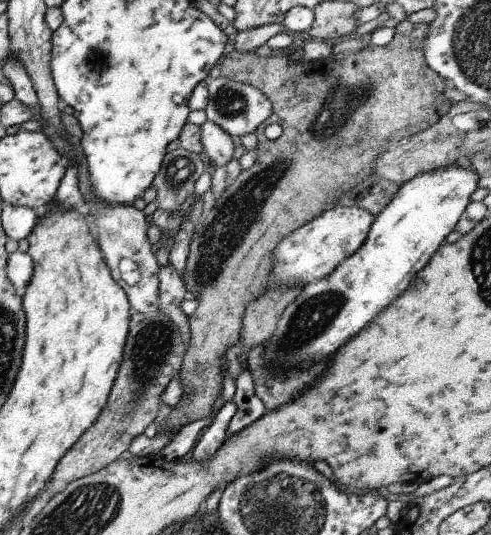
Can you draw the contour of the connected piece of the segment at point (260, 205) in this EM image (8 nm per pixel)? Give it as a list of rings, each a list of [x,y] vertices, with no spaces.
[[[404,20],[400,23],[395,22],[390,24],[389,30],[390,36],[384,47],[372,46],[368,43],[360,52],[344,56],[342,60],[334,60],[334,58],[330,58],[330,55],[316,62],[308,62],[303,58],[300,58],[300,60],[290,60],[288,55],[259,58],[256,54],[232,50],[232,52],[226,54],[224,58],[218,61],[220,65],[220,77],[225,77],[229,80],[237,81],[238,83],[248,84],[256,88],[259,92],[262,92],[264,96],[268,98],[268,102],[271,104],[271,114],[266,119],[268,119],[269,125],[278,124],[282,128],[282,134],[280,134],[276,140],[268,140],[260,129],[255,131],[254,134],[258,142],[258,156],[256,156],[254,164],[252,164],[248,170],[242,170],[234,181],[228,183],[228,186],[221,195],[214,198],[212,202],[213,205],[209,208],[210,210],[203,214],[203,217],[194,229],[188,256],[184,264],[184,272],[182,272],[181,277],[187,297],[193,297],[193,299],[198,302],[194,312],[187,317],[188,334],[190,338],[177,375],[180,380],[182,395],[176,405],[172,405],[172,410],[169,412],[168,416],[160,422],[157,432],[168,430],[168,432],[172,432],[172,434],[175,435],[182,426],[200,420],[206,416],[210,416],[212,404],[214,400],[220,396],[222,390],[223,377],[220,368],[222,364],[226,364],[225,351],[228,347],[234,346],[237,342],[245,308],[248,304],[254,302],[254,300],[265,291],[264,289],[270,286],[270,264],[272,264],[272,252],[274,248],[276,248],[276,244],[278,244],[282,238],[286,238],[286,236],[289,236],[294,230],[300,228],[300,226],[311,222],[322,212],[330,209],[332,207],[330,202],[332,202],[336,196],[340,196],[340,194],[344,193],[349,186],[359,184],[363,179],[373,174],[377,168],[375,161],[382,155],[382,152],[397,145],[397,141],[392,139],[394,138],[394,132],[398,134],[398,132],[400,132],[398,129],[401,128],[404,128],[407,133],[425,130],[428,126],[435,124],[451,108],[452,103],[444,96],[444,89],[447,86],[446,82],[428,68],[423,56],[422,42],[428,33],[428,25],[411,24]]]

